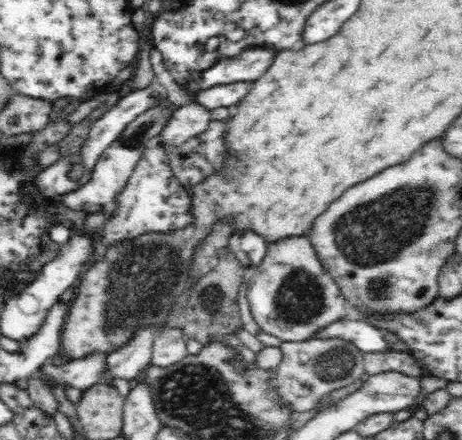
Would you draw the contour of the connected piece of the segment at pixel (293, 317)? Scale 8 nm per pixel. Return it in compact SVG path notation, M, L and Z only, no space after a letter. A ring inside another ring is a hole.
M307 235L268 244L263 261L254 267L247 284L246 297L255 321L263 332L284 342L309 339L343 316L352 317L339 284L324 267Z

